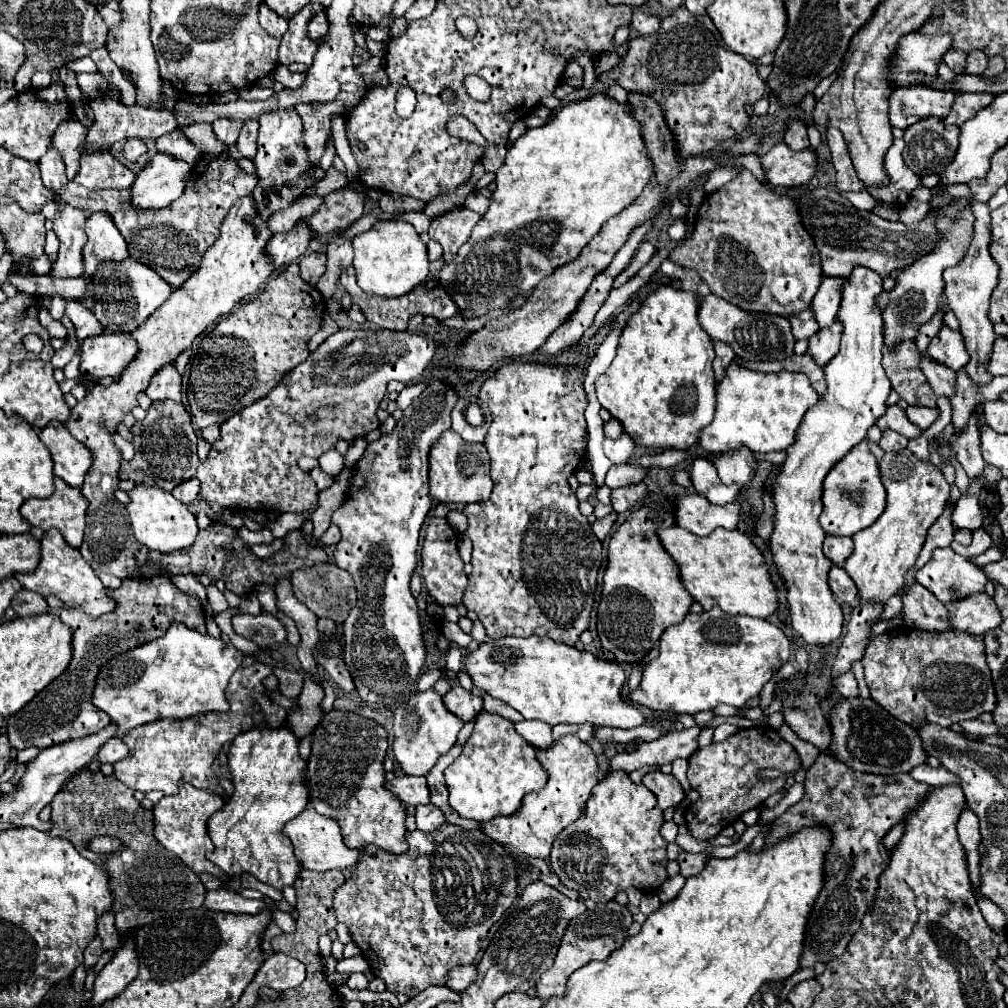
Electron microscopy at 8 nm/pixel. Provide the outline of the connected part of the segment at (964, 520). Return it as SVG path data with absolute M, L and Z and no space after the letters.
M963 495L953 511L953 525L957 529L977 529L983 525L983 511L979 507L979 499L977 497L967 497Z

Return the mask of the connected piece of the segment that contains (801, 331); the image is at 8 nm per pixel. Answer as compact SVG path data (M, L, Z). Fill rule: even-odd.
M811 309L803 311L803 315L795 315L795 319L791 319L791 327L793 327L795 339L809 339L811 335L815 335L819 331L819 325L815 323Z

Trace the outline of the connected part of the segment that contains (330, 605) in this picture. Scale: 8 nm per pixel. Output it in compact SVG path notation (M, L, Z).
M331 563L301 567L301 569L293 571L291 577L293 577L293 593L295 593L295 597L303 605L307 605L317 617L329 617L337 625L341 625L347 619L349 611L357 603L357 591L355 591L355 583L353 583L351 575L347 571L331 565Z

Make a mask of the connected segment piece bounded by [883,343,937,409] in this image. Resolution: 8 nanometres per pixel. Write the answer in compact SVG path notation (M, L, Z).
M903 343L895 355L887 355L887 351L883 351L883 367L893 391L909 405L935 409L937 395L931 391L931 385L927 383L927 377L923 375L919 363L921 353L915 343Z

